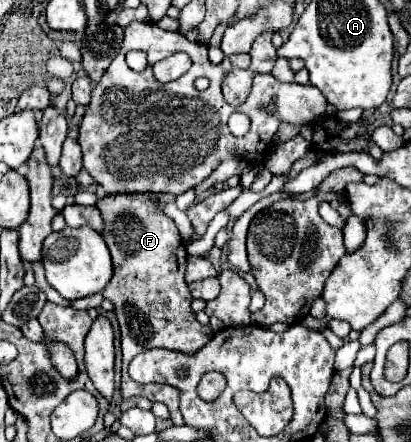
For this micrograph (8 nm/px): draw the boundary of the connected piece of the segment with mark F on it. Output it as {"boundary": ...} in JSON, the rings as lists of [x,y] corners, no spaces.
{"boundary":[[[150,192],[108,194],[108,196],[104,196],[102,200],[96,202],[96,208],[100,210],[102,220],[104,220],[102,238],[108,246],[108,250],[112,254],[112,262],[114,262],[114,276],[108,282],[108,286],[104,288],[102,296],[106,300],[114,302],[116,318],[118,318],[120,330],[122,330],[122,386],[120,386],[122,396],[124,398],[144,396],[152,402],[164,402],[170,410],[170,418],[172,418],[174,426],[182,426],[184,420],[182,420],[182,414],[178,410],[178,404],[180,404],[178,388],[174,388],[170,384],[137,383],[128,376],[128,364],[136,354],[146,352],[150,348],[168,348],[168,350],[176,350],[176,352],[182,352],[182,354],[194,354],[196,348],[202,348],[214,334],[210,326],[202,326],[200,322],[196,322],[194,312],[190,308],[192,296],[190,296],[190,290],[188,290],[186,280],[184,280],[186,258],[188,258],[184,242],[182,242],[182,238],[176,230],[174,220],[164,214],[158,198],[152,198]]]}

